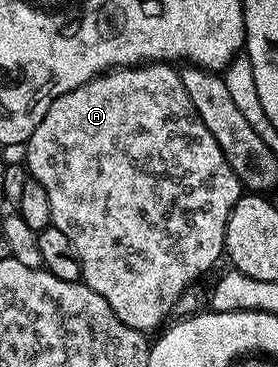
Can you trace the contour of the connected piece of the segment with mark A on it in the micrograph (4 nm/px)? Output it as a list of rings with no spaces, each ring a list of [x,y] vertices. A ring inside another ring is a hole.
[[[142,63],[123,69],[110,69],[109,72],[75,87],[75,91],[59,95],[59,99],[51,103],[47,115],[43,115],[39,127],[35,127],[35,131],[29,136],[23,152],[25,152],[23,161],[29,170],[30,178],[39,182],[43,191],[47,191],[47,200],[51,203],[52,225],[63,231],[67,239],[71,239],[71,247],[75,247],[79,255],[81,281],[89,285],[91,291],[103,295],[103,299],[107,299],[107,307],[111,307],[111,311],[115,311],[115,315],[119,315],[119,319],[127,323],[127,327],[142,331],[157,328],[160,330],[166,324],[165,316],[176,310],[177,300],[190,287],[196,286],[198,284],[196,281],[217,260],[222,260],[227,219],[237,200],[243,196],[243,186],[235,171],[231,171],[231,163],[227,163],[223,151],[219,151],[215,135],[207,131],[207,123],[203,123],[199,111],[191,107],[191,98],[187,96],[187,91],[183,87],[180,72],[172,64]]]

